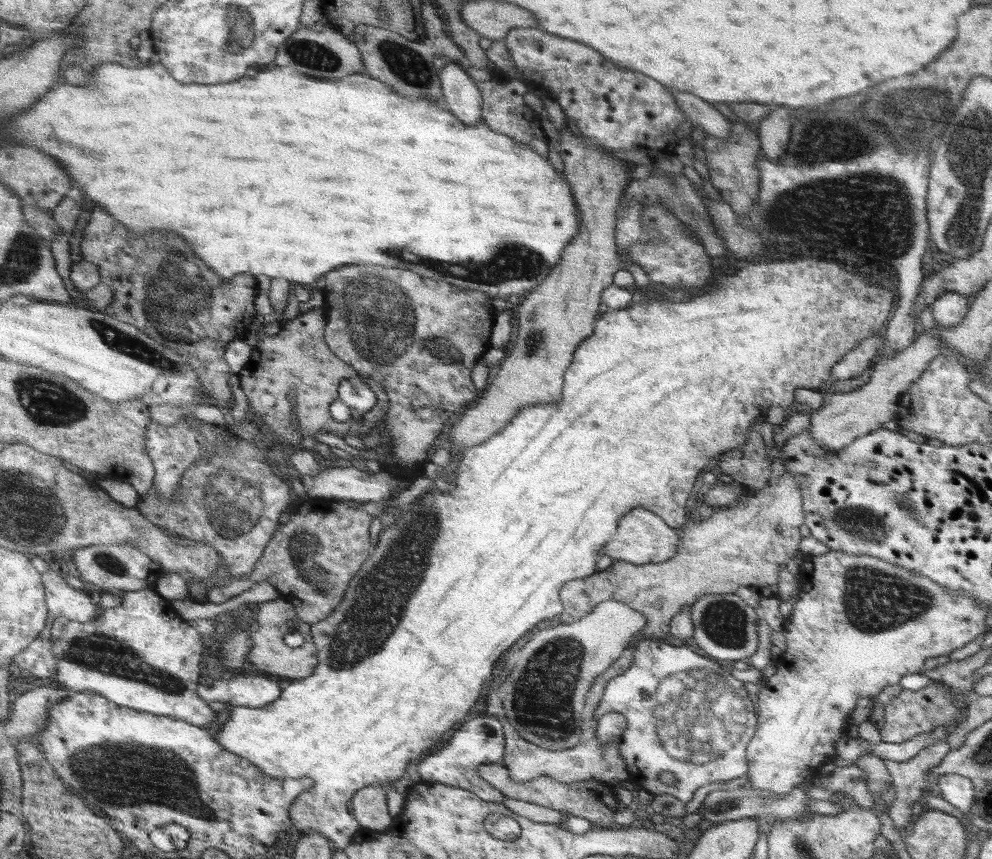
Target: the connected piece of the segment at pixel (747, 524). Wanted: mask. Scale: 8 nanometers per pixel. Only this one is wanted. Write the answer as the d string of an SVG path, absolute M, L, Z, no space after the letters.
M790 471L784 472L780 477L771 477L764 488L755 491L747 491L748 501L746 503L735 502L732 506L715 510L714 514L708 519L698 519L697 517L684 525L680 531L678 550L676 555L671 559L665 560L660 564L648 563L642 565L632 564L622 560L616 560L609 567L598 571L597 576L587 576L586 578L572 580L562 587L559 592L560 600L563 602L563 614L560 615L561 622L570 624L590 615L599 603L607 600L617 600L624 604L630 605L637 611L645 614L648 620L647 626L638 634L632 637L628 648L624 651L624 656L616 659L614 663L605 671L591 687L588 692L587 706L584 707L584 719L582 724L582 741L585 742L595 738L596 726L598 720L594 718L594 711L598 708L599 703L606 686L606 683L616 676L623 674L632 664L633 652L636 645L648 638L670 640L671 620L679 614L679 610L684 605L692 606L701 596L714 593L734 593L739 588L753 588L762 594L777 595L780 578L780 568L793 559L798 552L796 546L774 546L768 544L768 532L774 536L774 532L784 540L800 542L798 528L805 522L804 510L802 510L803 493L799 489L799 481L795 480Z

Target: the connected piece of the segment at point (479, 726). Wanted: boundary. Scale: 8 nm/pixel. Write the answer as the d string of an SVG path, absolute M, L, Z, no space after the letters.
M488 714L487 716L476 716L476 718L468 720L464 726L460 726L444 748L435 751L432 756L418 761L419 776L429 783L442 783L468 789L484 800L500 803L505 796L495 785L488 784L488 781L479 775L478 768L485 764L502 762L504 753L505 736L498 719Z

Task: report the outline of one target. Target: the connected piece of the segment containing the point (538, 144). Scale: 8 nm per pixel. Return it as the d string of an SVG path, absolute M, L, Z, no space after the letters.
M492 78L491 81L478 81L475 85L478 87L483 98L483 103L481 104L483 122L490 128L495 129L496 132L509 136L518 144L527 144L534 152L538 152L540 156L543 156L543 158L548 158L548 144L544 140L544 132L540 128L540 120L524 104L522 94L518 94L518 92L527 92L526 86L520 84L518 79L510 79L508 84L506 82L502 84L502 82L496 82L496 78Z

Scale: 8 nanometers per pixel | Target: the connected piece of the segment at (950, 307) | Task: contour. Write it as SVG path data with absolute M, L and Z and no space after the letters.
M942 291L931 305L936 324L951 327L962 322L970 310L971 299L962 293Z

